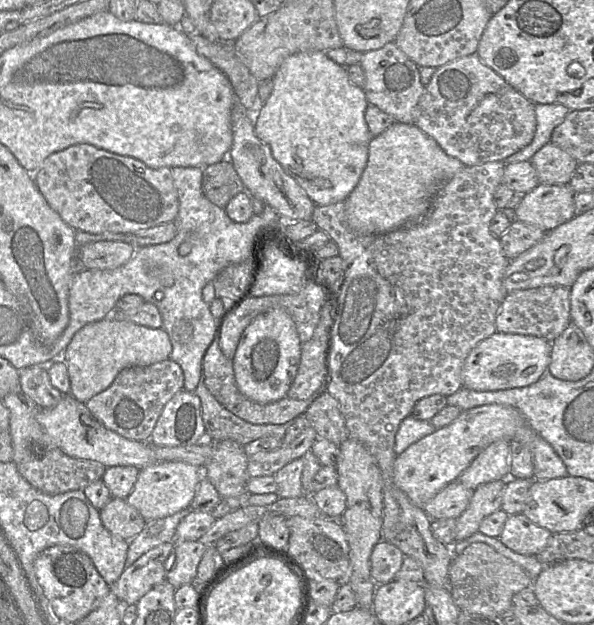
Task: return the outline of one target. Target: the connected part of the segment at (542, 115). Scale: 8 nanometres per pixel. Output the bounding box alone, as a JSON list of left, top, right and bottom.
[505,104,570,165]

